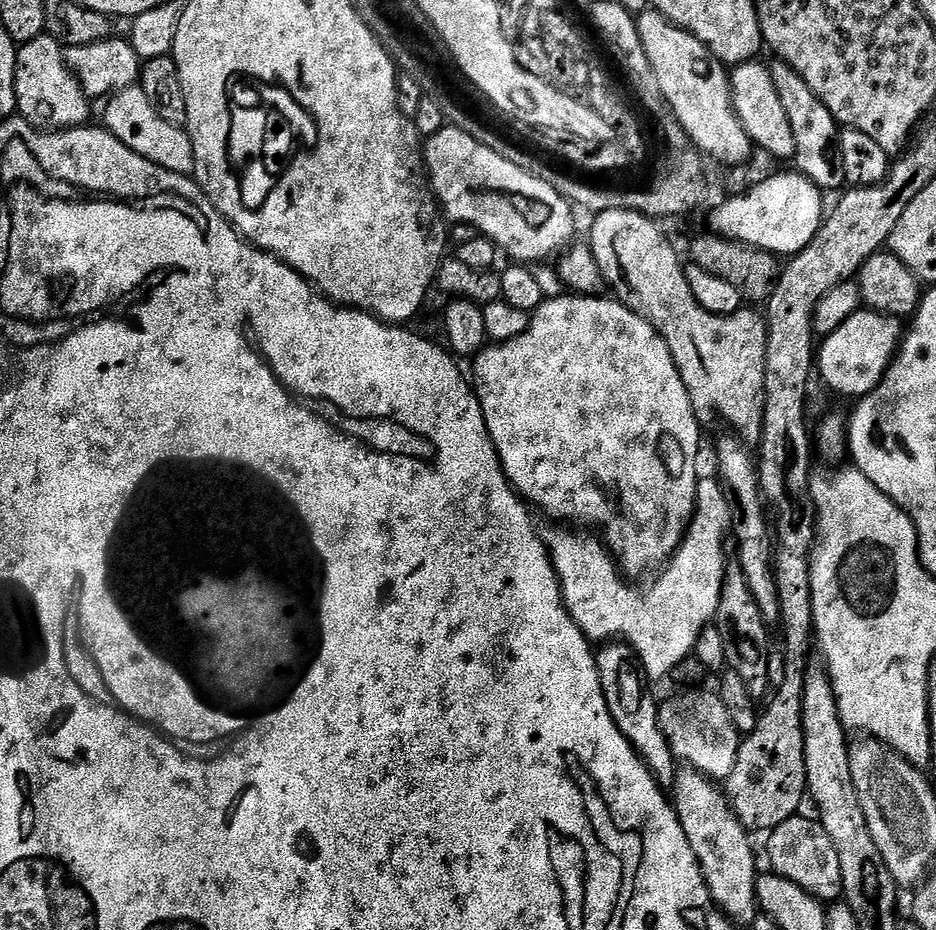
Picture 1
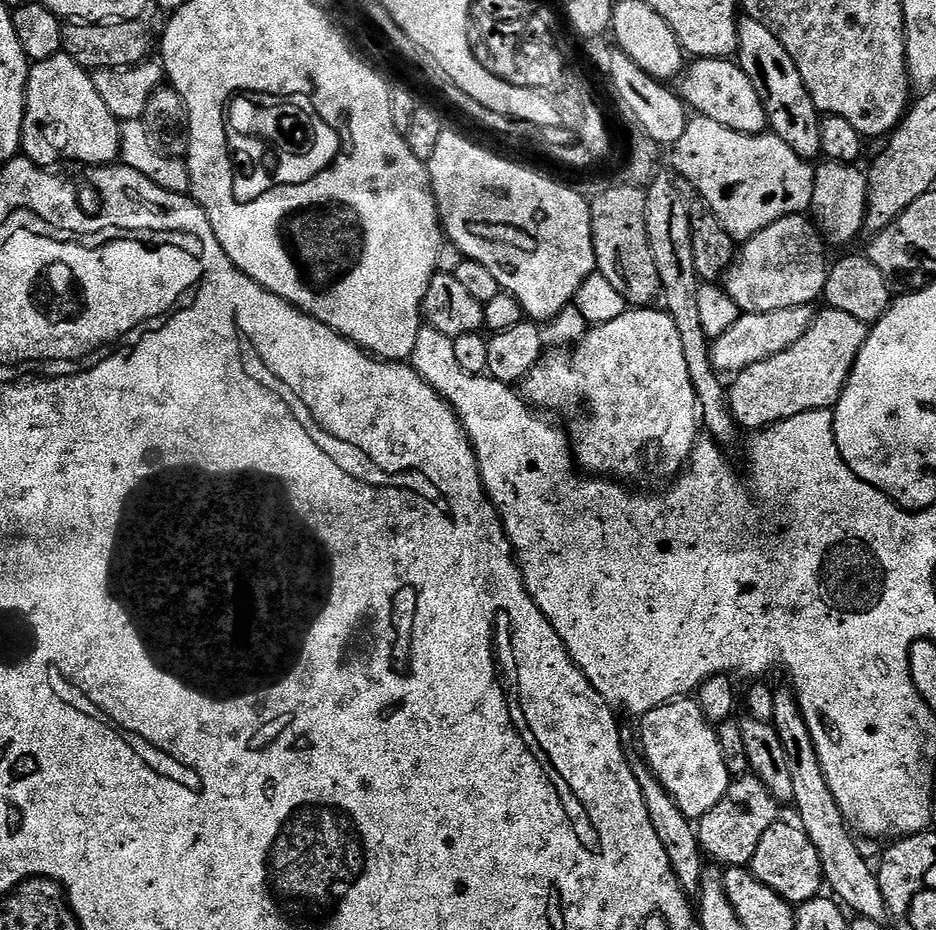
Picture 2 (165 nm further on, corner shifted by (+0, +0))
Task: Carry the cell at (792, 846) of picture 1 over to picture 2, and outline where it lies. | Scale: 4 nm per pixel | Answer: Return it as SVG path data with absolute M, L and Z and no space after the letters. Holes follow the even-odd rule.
M774 823L762 840L758 842L756 851L750 863L750 871L774 894L786 898L794 906L810 902L816 896L821 895L825 887L825 879L822 868L822 861L818 856L818 850L814 848L807 834L804 833L799 823L783 824Z

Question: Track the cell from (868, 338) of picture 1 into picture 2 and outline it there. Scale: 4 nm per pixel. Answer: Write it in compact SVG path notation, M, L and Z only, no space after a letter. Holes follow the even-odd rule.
M829 306L822 308L821 312L819 309L813 315L810 330L806 330L806 334L798 338L794 346L782 350L782 354L774 354L774 358L766 358L766 362L754 362L754 366L735 373L733 380L736 381L728 388L728 405L732 411L732 417L736 419L741 429L767 430L771 424L776 424L779 420L794 418L794 414L823 408L835 409L842 390L848 385L854 362L866 342L869 325L851 314L843 313L842 310Z

